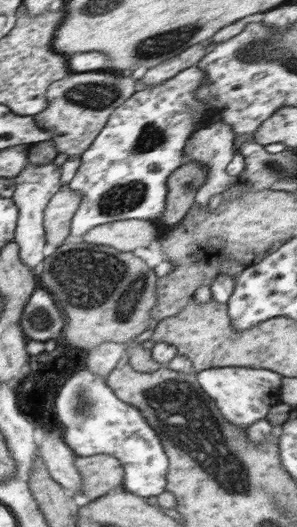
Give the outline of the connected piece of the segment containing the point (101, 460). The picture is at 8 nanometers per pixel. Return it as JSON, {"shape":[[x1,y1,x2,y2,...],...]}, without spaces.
{"shape":[[109,454,76,457,75,467,82,475,82,495,95,500,122,485,123,463]]}

